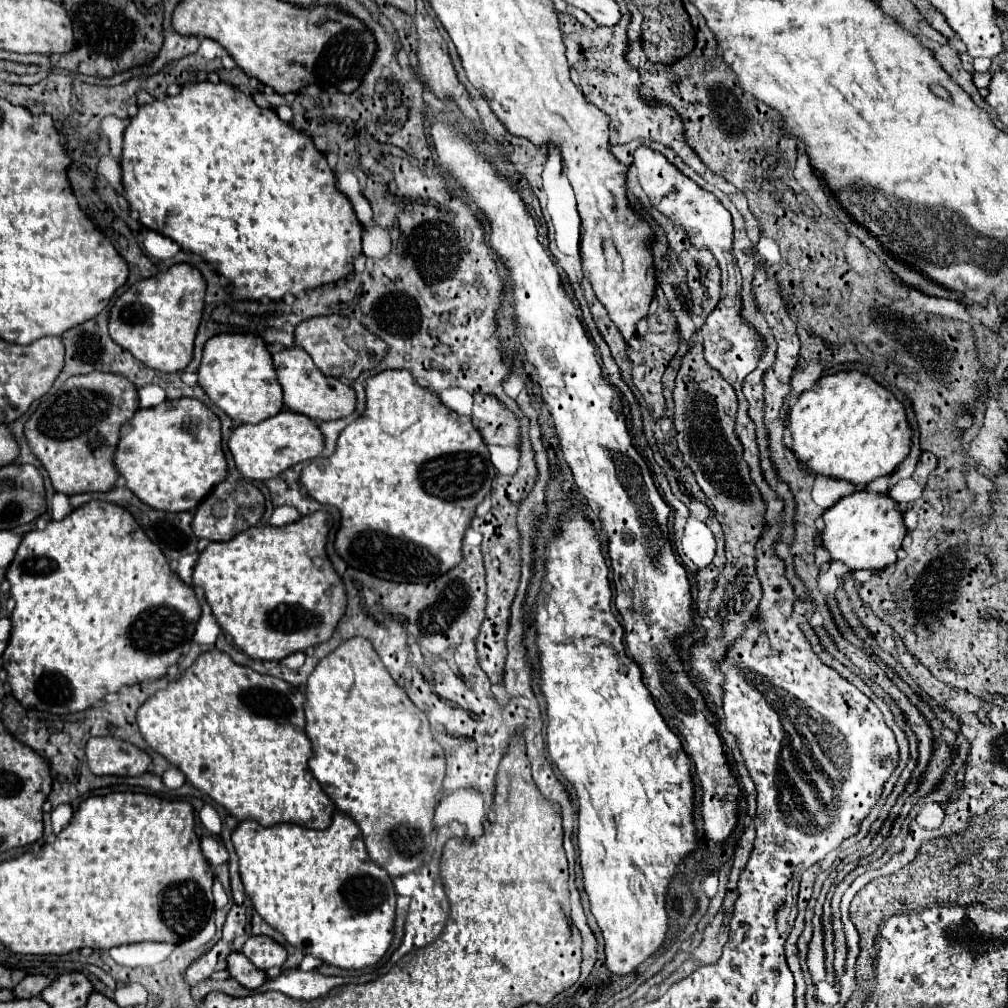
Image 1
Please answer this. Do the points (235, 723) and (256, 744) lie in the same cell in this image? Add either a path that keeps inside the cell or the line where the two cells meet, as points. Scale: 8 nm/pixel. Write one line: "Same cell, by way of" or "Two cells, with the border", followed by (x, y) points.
Same cell, by way of (239, 734)

